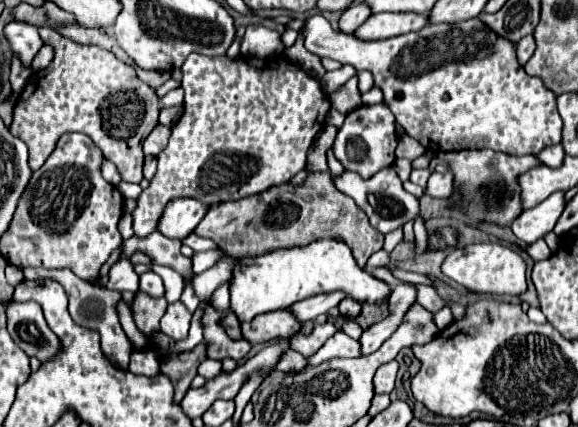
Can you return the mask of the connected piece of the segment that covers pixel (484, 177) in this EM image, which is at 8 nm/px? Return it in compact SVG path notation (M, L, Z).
M493 150L439 152L439 158L445 158L451 164L455 176L455 192L451 198L459 202L471 220L489 220L499 226L509 226L521 214L517 176L521 176L525 168L539 164L535 156L509 156Z

